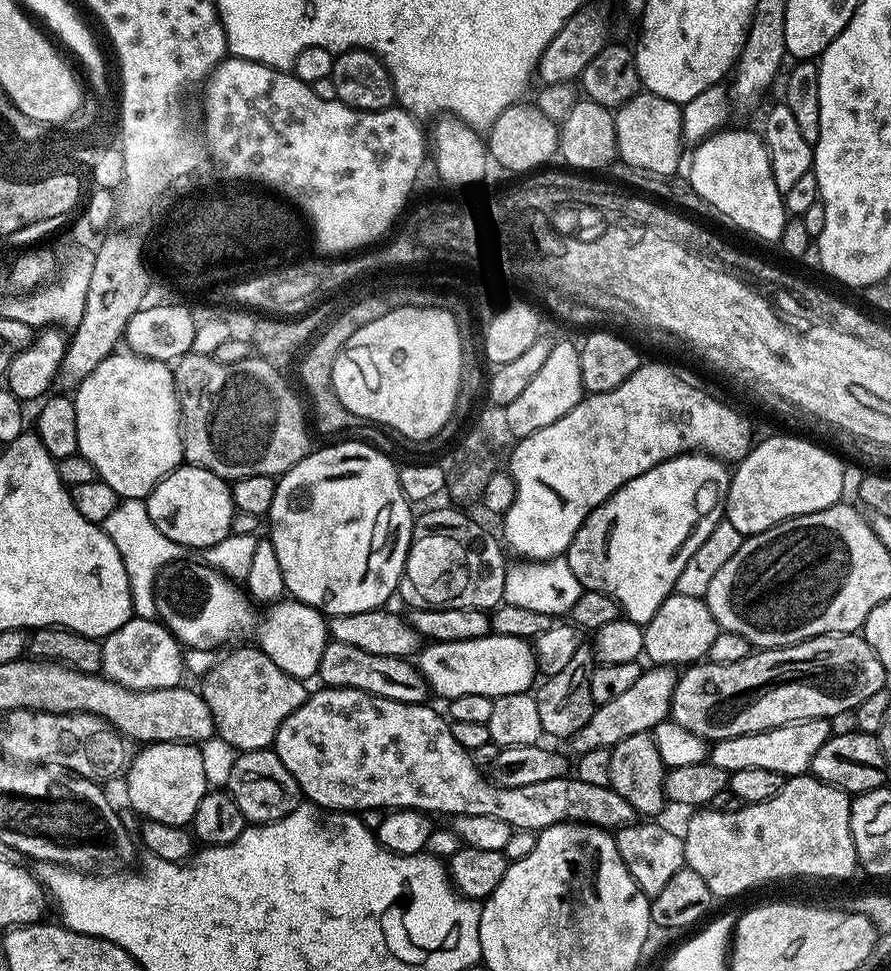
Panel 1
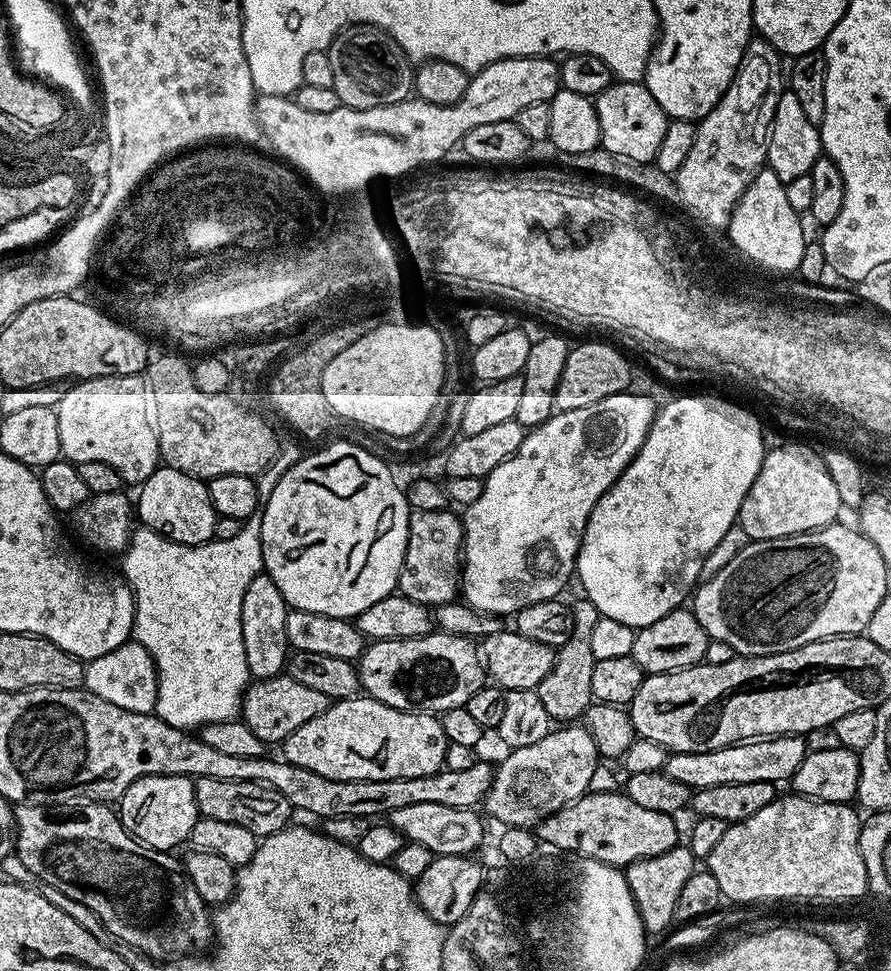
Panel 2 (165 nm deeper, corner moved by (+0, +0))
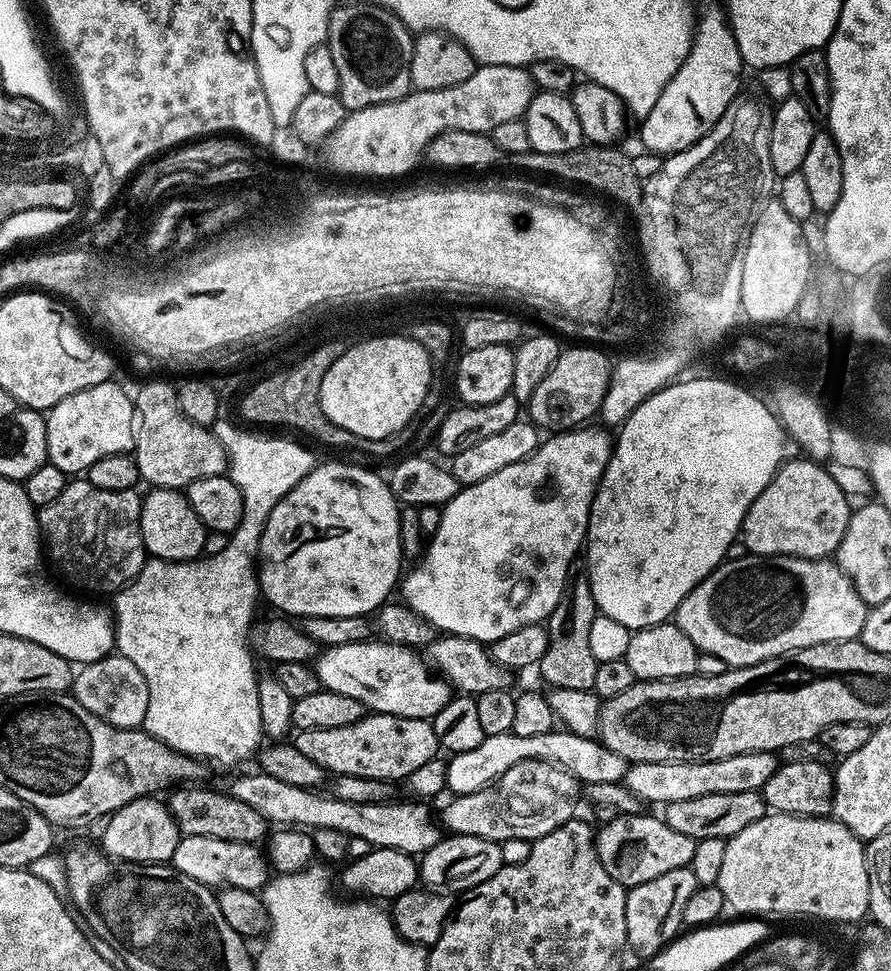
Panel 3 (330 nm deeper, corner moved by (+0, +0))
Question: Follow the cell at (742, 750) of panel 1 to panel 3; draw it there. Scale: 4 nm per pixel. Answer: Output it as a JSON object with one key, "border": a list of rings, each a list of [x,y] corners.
{"border":[[[747,752],[721,760],[687,760],[686,762],[650,762],[632,764],[623,785],[649,804],[663,806],[686,798],[702,798],[702,794],[738,794],[760,792],[776,773],[778,756],[774,752]]]}

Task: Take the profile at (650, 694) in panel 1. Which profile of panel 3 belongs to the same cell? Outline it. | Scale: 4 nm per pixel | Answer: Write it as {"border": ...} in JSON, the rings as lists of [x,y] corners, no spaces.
{"border":[[[523,760],[516,766],[510,766],[510,770],[506,770],[506,774],[499,776],[495,784],[474,794],[452,798],[444,808],[442,824],[445,829],[448,827],[449,833],[457,836],[477,836],[497,842],[512,838],[534,841],[573,819],[575,812],[572,811],[576,808],[576,788],[578,789],[576,777],[570,775],[560,764],[553,764],[550,760]]]}

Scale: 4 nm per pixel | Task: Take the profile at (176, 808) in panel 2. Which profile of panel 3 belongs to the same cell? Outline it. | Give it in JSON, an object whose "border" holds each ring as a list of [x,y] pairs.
{"border":[[[156,794],[139,796],[136,800],[126,802],[126,806],[107,817],[103,851],[130,864],[162,864],[171,861],[174,850],[178,850],[182,833],[167,803],[164,800],[160,801],[160,798]]]}

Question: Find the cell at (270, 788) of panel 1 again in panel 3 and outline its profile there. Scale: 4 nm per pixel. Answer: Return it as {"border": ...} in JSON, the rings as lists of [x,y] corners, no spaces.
{"border":[[[180,786],[173,794],[172,800],[167,803],[172,811],[172,817],[185,836],[201,836],[202,838],[222,838],[230,842],[259,845],[269,835],[270,821],[248,806],[246,802],[239,801],[228,790],[215,792],[206,786]]]}

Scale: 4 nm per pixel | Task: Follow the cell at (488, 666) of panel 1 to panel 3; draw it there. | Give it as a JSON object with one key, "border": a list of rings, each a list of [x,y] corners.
{"border":[[[369,638],[363,643],[325,647],[317,655],[314,667],[316,677],[327,691],[358,698],[365,709],[402,718],[431,720],[452,700],[454,689],[416,652],[419,651],[407,644],[389,644],[380,638]]]}

